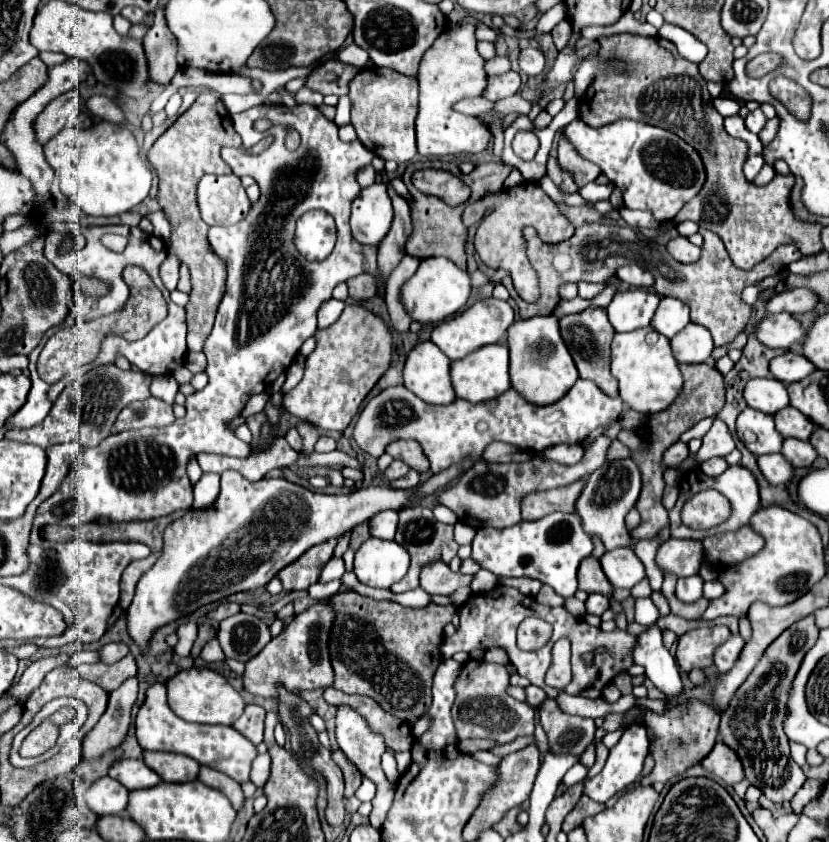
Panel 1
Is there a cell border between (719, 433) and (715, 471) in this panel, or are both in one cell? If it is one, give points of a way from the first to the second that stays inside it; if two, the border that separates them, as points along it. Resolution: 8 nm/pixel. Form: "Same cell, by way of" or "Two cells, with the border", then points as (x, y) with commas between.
Two cells, with the border (700, 467), (701, 463), (703, 463), (703, 461), (706, 461), (707, 459), (712, 459), (713, 457), (725, 458)

